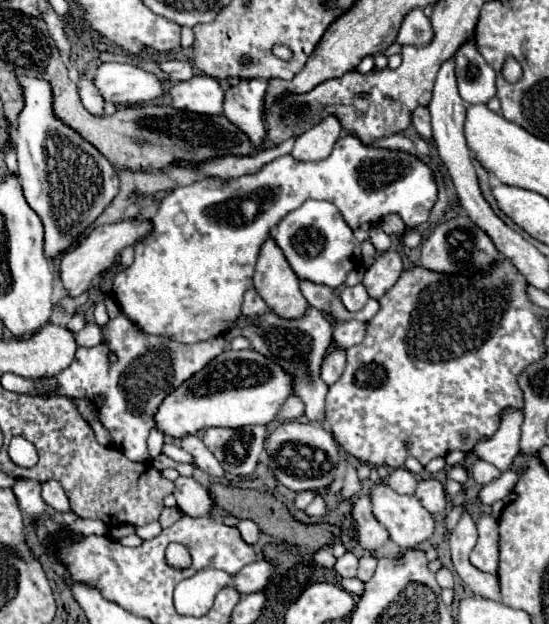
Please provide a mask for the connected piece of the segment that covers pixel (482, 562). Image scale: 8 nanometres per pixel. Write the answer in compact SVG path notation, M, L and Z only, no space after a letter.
M484 514L478 520L478 542L470 554L470 562L482 570L496 574L498 570L498 520Z

